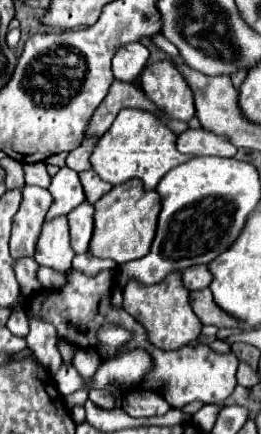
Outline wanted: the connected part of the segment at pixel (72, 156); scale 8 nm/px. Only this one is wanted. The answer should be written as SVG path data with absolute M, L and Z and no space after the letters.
M95 138L91 140L85 140L79 148L75 148L73 152L69 152L69 156L67 156L67 166L69 168L73 168L75 172L83 172L83 170L89 170L91 168L91 164L89 164L89 156L91 156L91 152L93 152L93 146L95 146Z

